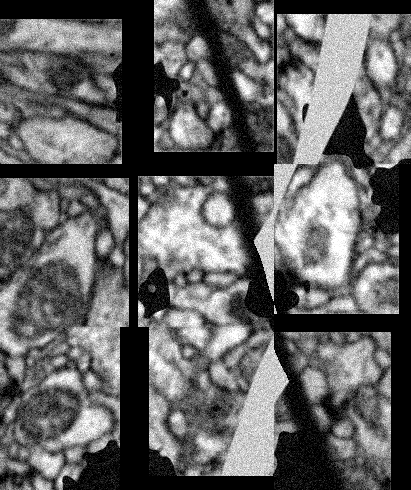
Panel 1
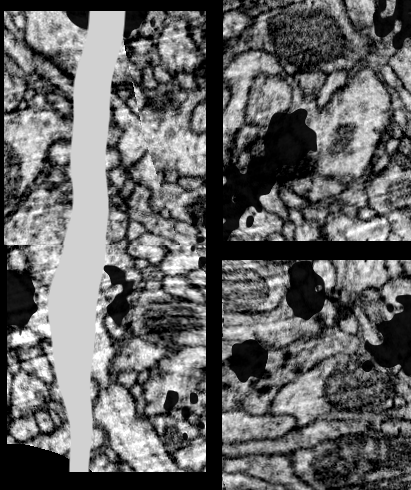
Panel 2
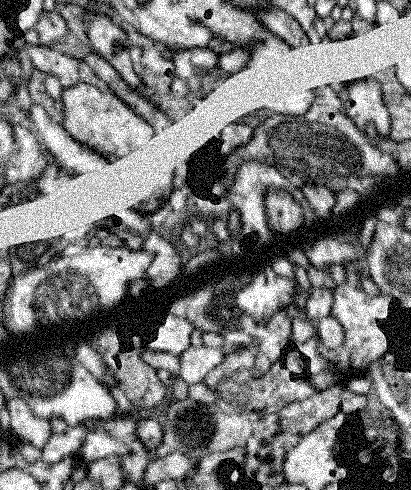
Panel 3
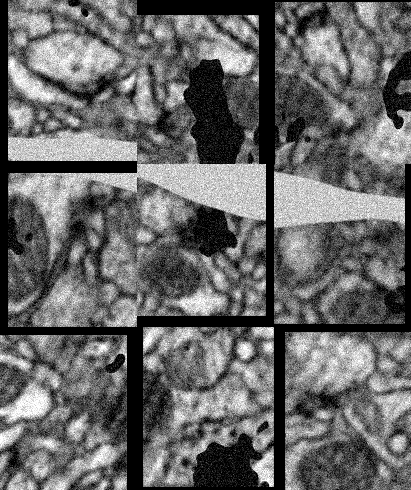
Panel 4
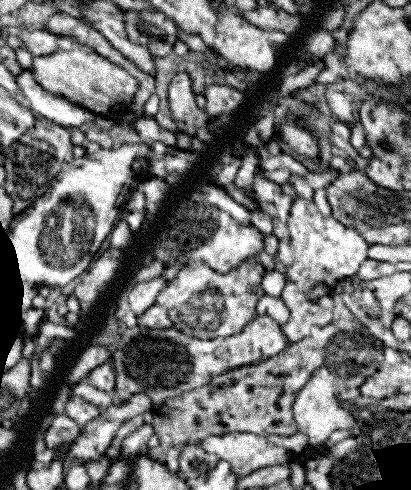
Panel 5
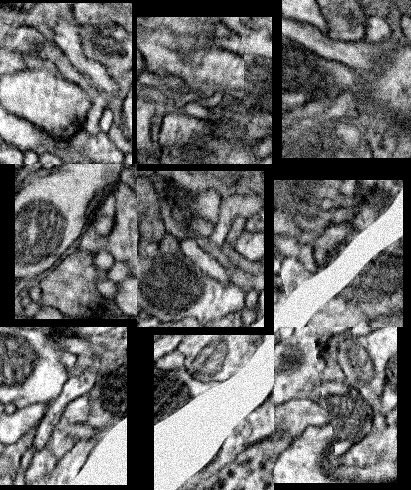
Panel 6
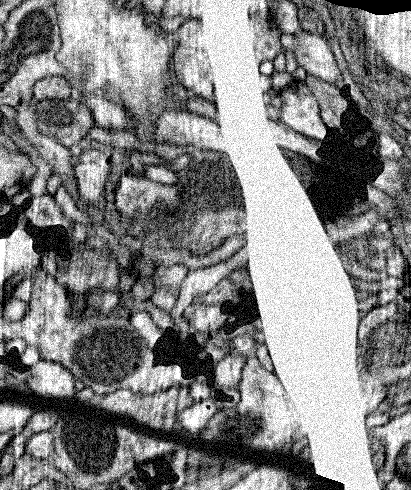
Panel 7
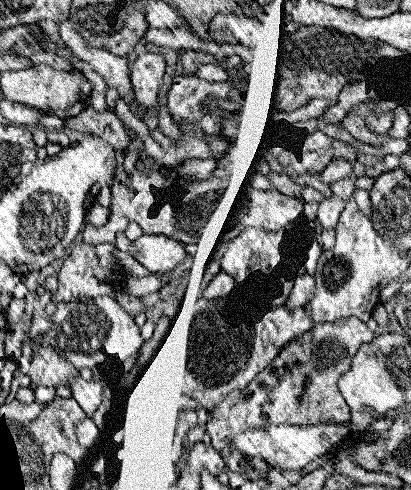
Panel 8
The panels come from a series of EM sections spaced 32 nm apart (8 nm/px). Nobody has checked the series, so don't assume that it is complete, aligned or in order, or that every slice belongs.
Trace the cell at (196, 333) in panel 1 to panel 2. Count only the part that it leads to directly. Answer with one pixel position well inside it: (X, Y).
(152, 252)

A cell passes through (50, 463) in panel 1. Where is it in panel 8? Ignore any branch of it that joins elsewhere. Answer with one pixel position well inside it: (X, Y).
(49, 367)

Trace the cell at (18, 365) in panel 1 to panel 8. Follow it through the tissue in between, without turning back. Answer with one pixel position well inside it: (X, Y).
(5, 277)

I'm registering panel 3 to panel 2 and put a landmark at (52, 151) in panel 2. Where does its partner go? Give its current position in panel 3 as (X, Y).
(126, 284)

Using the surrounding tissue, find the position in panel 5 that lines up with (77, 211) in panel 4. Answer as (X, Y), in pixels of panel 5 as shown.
(120, 193)

